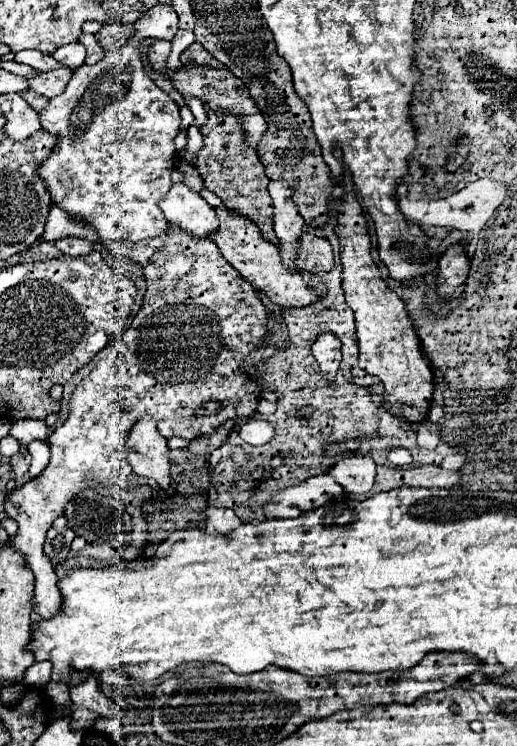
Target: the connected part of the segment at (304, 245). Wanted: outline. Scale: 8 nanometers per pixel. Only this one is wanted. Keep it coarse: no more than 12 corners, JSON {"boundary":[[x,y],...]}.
{"boundary":[[301,235],[299,267],[327,275],[333,267],[331,243]]}

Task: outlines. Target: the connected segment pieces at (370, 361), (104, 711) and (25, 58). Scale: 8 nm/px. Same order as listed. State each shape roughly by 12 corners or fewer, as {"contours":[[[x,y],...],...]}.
{"contours":[[[353,185],[341,237],[359,367],[383,403],[421,421],[433,371],[405,303],[387,289]],[[71,671],[71,727],[119,717],[97,675]],[[19,51],[15,61],[39,71],[65,67],[51,55]]]}

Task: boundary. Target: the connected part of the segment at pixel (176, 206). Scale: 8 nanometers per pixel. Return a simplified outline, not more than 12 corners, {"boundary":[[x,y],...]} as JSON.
{"boundary":[[175,183],[159,207],[169,223],[205,239],[219,227],[199,193]]}

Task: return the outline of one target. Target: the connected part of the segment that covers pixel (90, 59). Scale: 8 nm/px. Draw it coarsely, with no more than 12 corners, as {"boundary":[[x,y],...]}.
{"boundary":[[83,33],[79,41],[87,49],[87,65],[105,57],[95,35]]}

